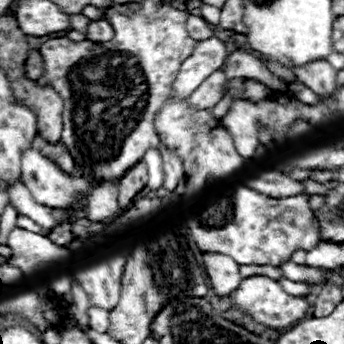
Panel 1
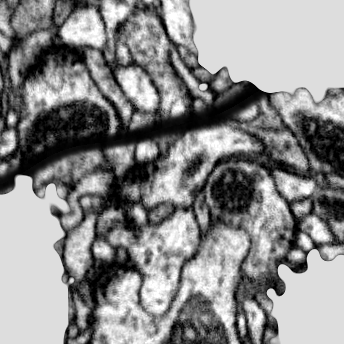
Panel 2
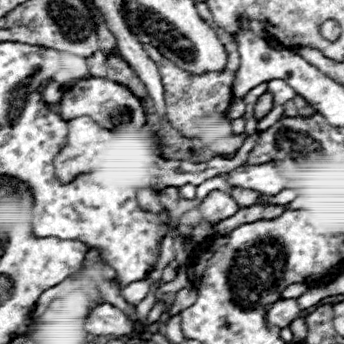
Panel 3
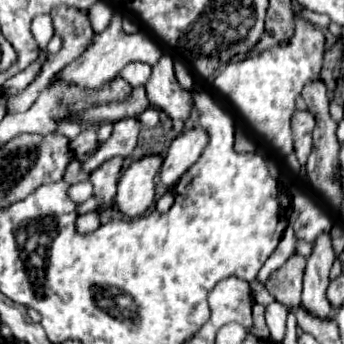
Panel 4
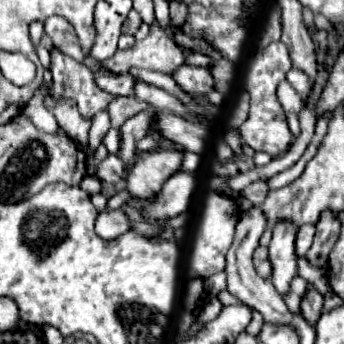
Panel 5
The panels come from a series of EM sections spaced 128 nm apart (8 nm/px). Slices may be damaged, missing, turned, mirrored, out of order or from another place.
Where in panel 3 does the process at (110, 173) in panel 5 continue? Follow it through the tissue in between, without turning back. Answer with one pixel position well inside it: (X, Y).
(113, 107)

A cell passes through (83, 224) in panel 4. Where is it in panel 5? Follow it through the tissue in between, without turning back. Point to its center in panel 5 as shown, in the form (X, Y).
(111, 224)

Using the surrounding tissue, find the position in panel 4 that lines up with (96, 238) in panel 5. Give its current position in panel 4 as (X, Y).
(88, 224)

